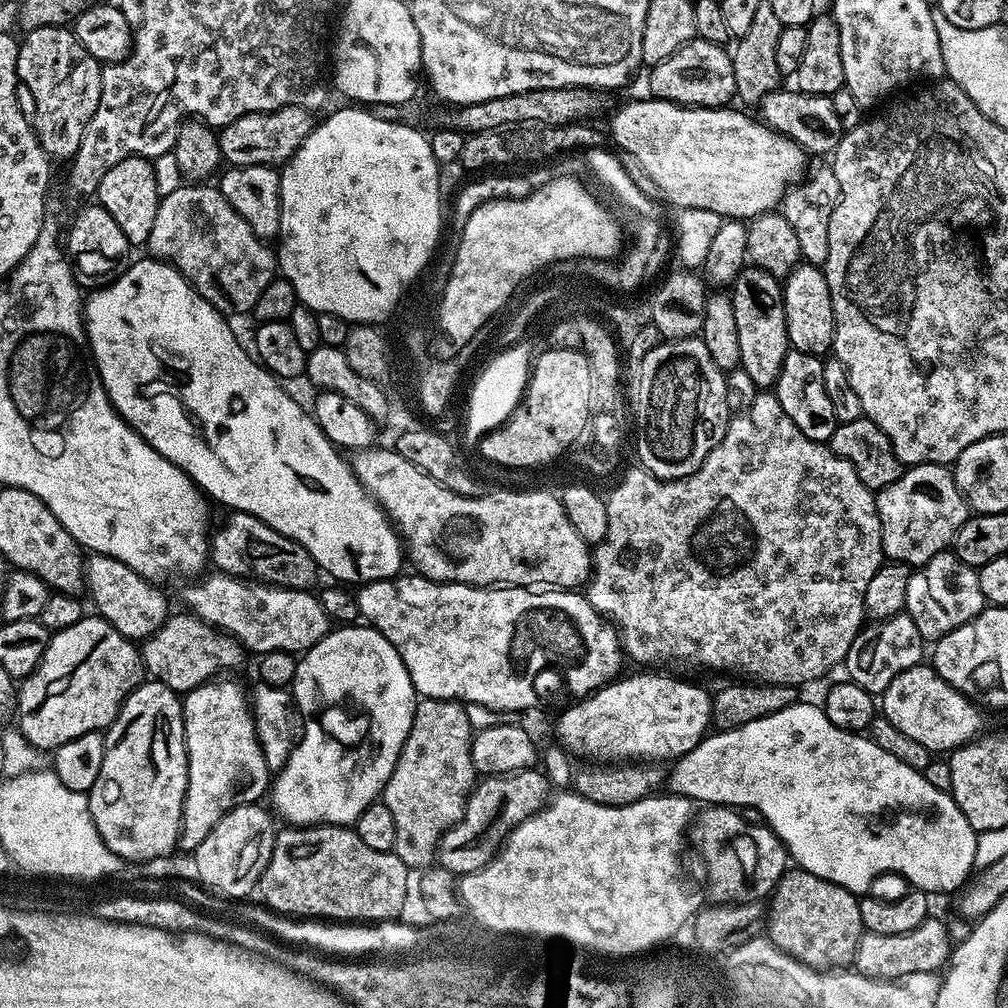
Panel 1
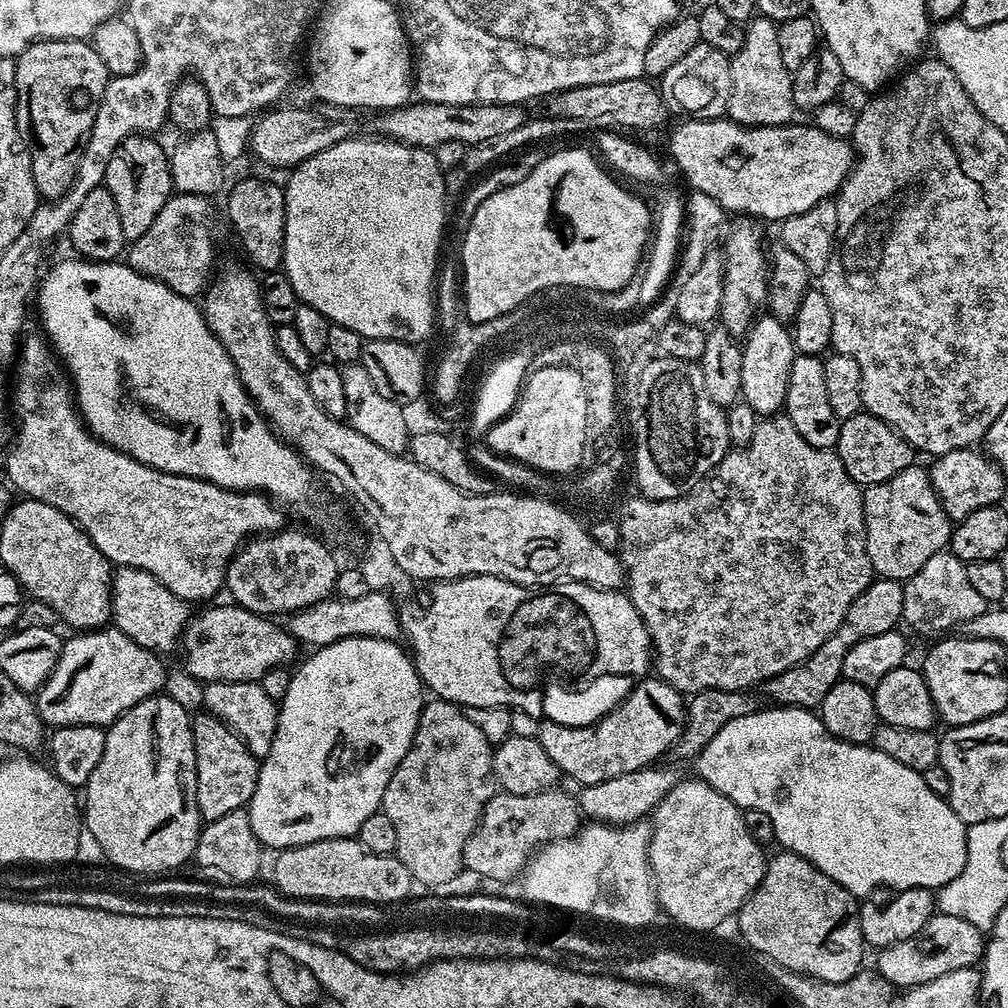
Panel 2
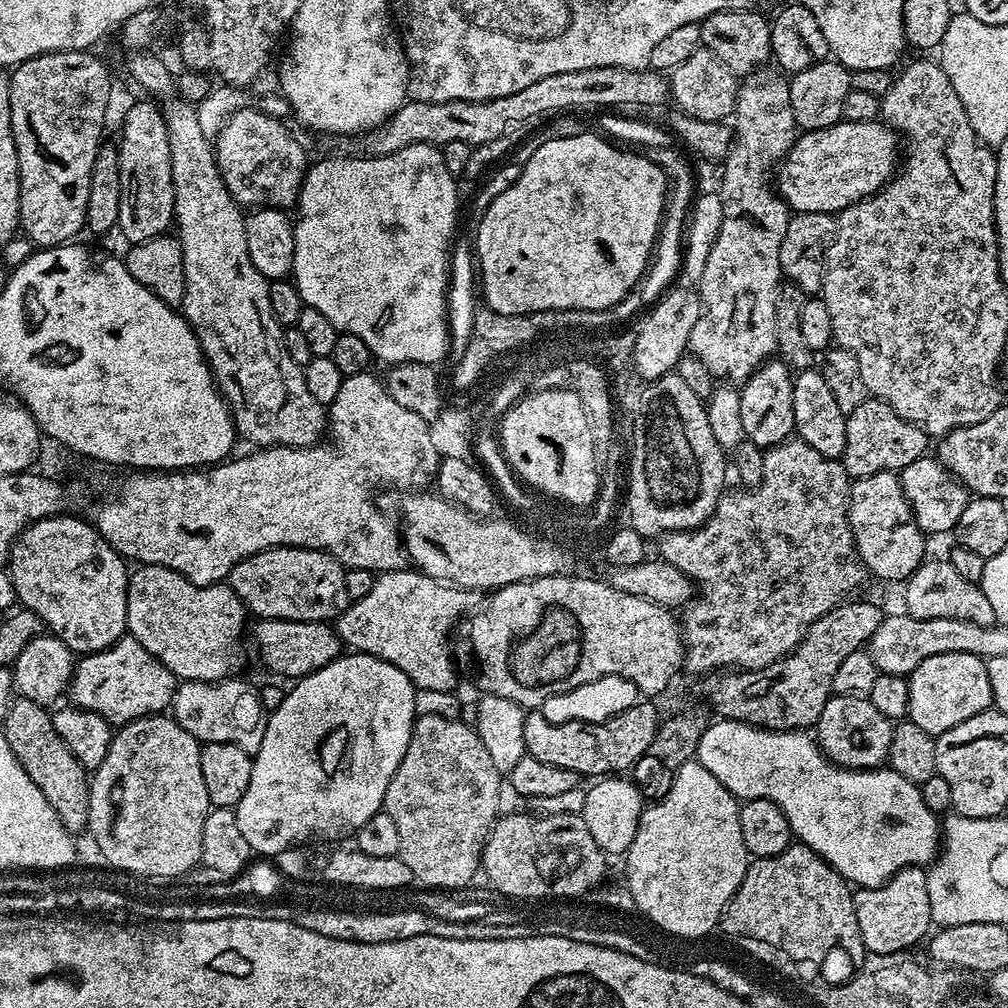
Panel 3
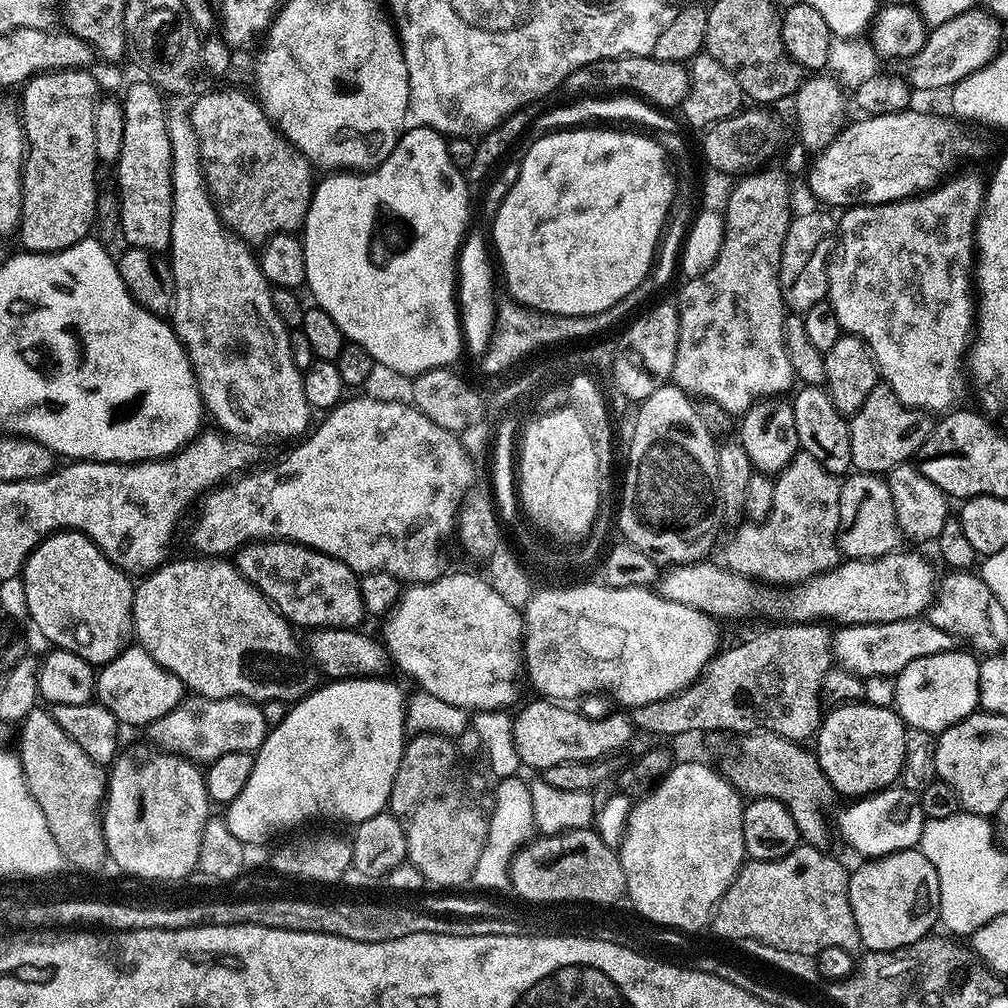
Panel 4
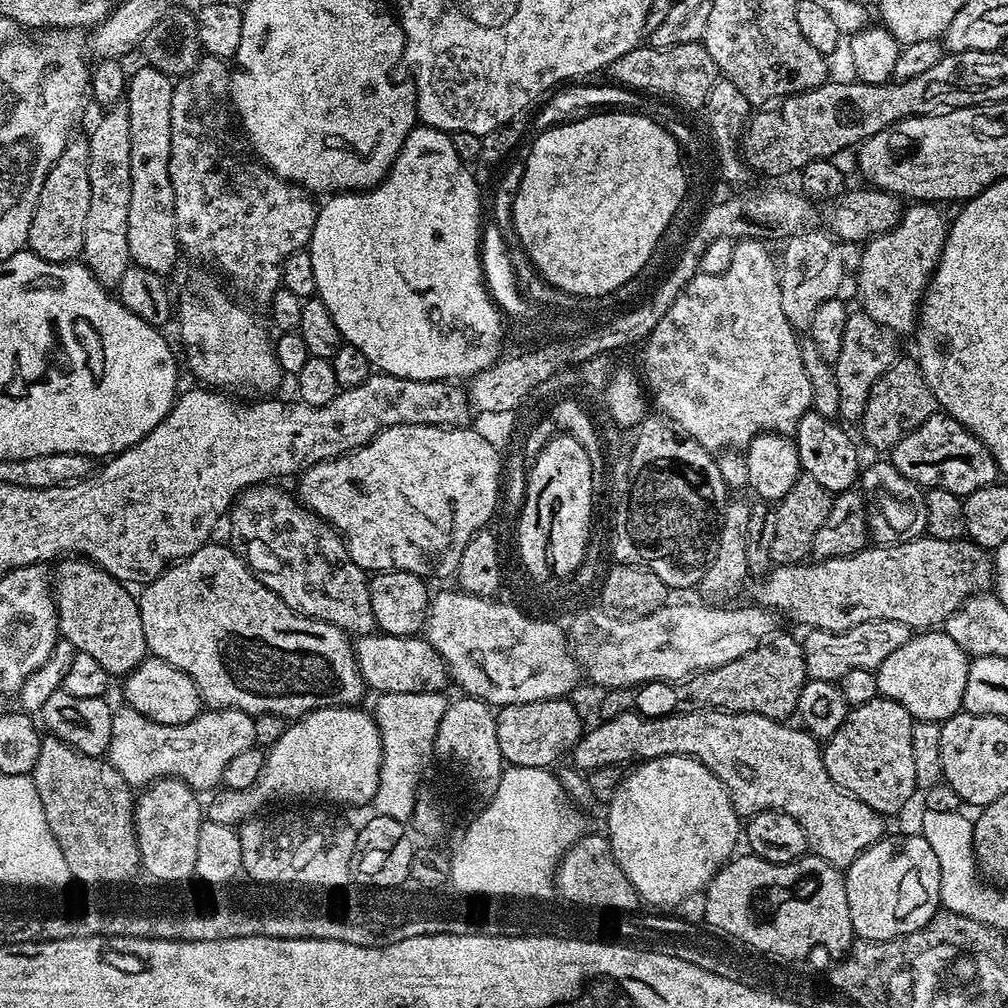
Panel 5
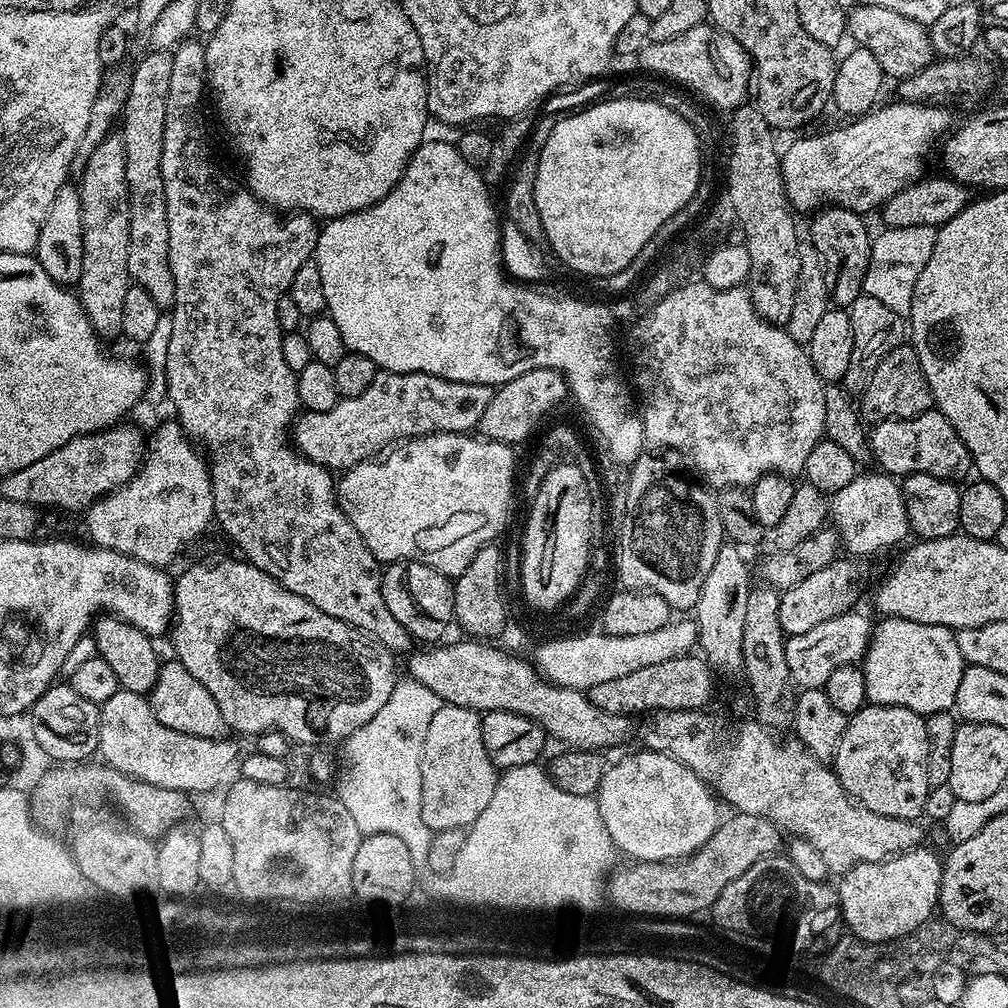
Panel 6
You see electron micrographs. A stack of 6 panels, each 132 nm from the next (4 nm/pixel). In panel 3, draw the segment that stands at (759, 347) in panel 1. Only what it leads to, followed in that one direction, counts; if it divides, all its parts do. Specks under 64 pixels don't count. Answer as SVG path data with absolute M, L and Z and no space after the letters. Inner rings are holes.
M773 358L761 364L753 376L743 381L739 394L742 402L742 430L745 440L767 450L789 439L795 433L796 391L792 385L793 379L793 369L789 368L783 360Z

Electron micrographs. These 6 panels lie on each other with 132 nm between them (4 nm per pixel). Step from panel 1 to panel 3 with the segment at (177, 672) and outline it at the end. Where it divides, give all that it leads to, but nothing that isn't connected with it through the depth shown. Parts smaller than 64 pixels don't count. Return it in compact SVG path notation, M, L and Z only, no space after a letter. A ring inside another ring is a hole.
M263 618L255 621L256 629L252 632L252 640L260 651L260 660L272 672L280 676L299 678L317 672L335 660L342 652L342 641L336 635L333 625L328 622L311 620L266 620Z

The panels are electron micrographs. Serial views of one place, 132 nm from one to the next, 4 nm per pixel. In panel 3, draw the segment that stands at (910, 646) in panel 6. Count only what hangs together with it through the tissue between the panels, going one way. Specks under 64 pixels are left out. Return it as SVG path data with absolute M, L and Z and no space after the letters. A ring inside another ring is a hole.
M934 654L934 658L926 658L907 677L908 681L908 714L907 719L913 720L922 730L931 736L941 736L946 730L958 726L958 722L966 722L966 718L974 718L974 714L989 711L993 707L988 665L985 657L974 654Z

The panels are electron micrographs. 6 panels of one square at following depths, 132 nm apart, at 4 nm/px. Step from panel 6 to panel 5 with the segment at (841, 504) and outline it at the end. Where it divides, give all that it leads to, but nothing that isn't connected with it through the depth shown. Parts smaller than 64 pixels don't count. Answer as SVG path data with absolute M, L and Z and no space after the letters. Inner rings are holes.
M887 459L863 469L862 491L868 506L868 534L877 545L905 544L927 533L925 489L898 474L898 470Z

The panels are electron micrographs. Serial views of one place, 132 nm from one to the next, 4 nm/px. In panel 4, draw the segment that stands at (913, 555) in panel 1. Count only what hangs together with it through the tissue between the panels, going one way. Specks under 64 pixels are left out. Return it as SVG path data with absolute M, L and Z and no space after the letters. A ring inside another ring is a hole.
M852 474L841 483L838 530L841 553L849 560L873 560L901 547L902 533L894 514L894 498L887 479L876 474Z

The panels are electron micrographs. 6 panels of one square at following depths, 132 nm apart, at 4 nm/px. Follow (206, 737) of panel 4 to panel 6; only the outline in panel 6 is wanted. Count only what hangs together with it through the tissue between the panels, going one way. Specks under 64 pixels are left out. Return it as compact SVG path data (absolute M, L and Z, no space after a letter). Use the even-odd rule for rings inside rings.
M121 690L106 698L99 709L99 759L109 768L116 768L153 788L166 788L169 792L181 794L208 792L223 778L224 771L232 763L232 767L237 763L234 741L229 738L194 738L190 734L170 730L170 726L162 726L162 722L154 718L147 695Z

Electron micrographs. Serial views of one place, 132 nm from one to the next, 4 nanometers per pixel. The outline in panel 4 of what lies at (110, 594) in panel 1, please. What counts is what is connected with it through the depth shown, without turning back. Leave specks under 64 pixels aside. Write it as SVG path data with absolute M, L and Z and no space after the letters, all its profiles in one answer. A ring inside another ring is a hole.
M224 558L199 559L165 562L135 585L132 626L139 647L145 648L163 668L181 680L185 689L197 696L295 702L315 692L317 669L310 663L302 644L296 641L297 633L288 619L240 573L235 563L227 564Z

